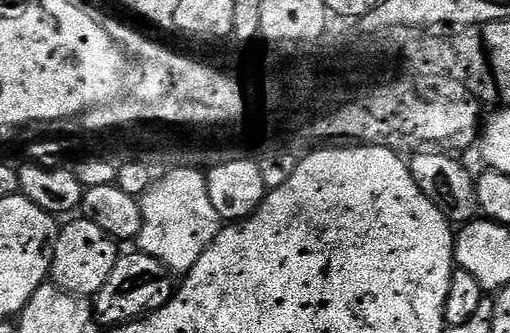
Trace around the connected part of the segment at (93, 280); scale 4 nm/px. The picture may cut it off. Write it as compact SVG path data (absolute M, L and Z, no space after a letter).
M86 218L71 220L58 229L55 237L55 253L51 259L50 279L62 292L70 292L73 296L93 298L105 286L105 278L113 274L113 266L121 255L116 241L101 230L93 221Z

